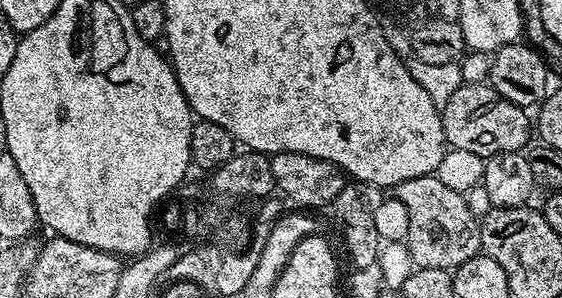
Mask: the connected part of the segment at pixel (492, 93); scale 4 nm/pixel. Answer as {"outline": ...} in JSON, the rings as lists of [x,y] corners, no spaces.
{"outline":[[[490,83],[485,84],[462,84],[441,106],[441,115],[443,118],[443,139],[452,149],[467,150],[472,154],[488,158],[495,155],[505,154],[506,152],[520,152],[528,147],[527,139],[533,136],[533,120],[529,115],[528,109],[519,108],[513,102],[501,98],[497,90],[491,87]]]}

